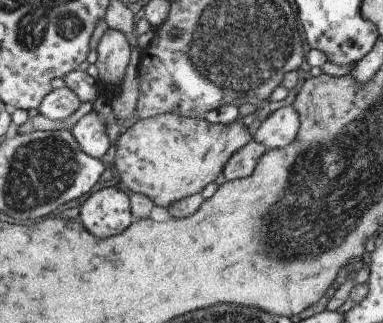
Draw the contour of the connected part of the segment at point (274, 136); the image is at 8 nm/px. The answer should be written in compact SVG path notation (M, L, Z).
M292 105L279 108L275 112L265 114L258 127L253 141L269 149L278 149L290 145L299 132L300 118Z

